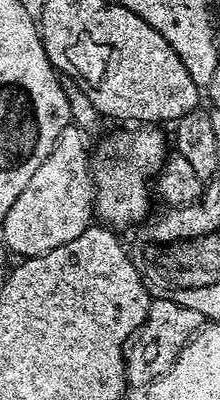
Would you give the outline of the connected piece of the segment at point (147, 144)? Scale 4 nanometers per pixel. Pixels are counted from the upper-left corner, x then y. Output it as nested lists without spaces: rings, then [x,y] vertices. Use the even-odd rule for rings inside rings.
[[[140,126],[140,127],[137,127],[137,129],[138,129],[137,132],[118,132],[118,133],[115,134],[115,136],[114,136],[114,146],[115,146],[117,152],[120,153],[120,155],[117,154],[117,152],[114,150],[113,146],[110,145],[110,144],[104,144],[100,148],[101,154],[105,156],[104,164],[105,164],[106,167],[108,167],[108,169],[106,169],[105,172],[104,172],[104,176],[105,176],[106,179],[108,179],[108,184],[112,188],[103,188],[103,186],[97,187],[96,202],[95,202],[95,205],[94,205],[94,212],[95,212],[95,215],[97,217],[99,217],[99,219],[100,219],[100,216],[101,216],[102,219],[104,219],[104,220],[101,220],[101,221],[103,221],[103,223],[105,225],[107,225],[107,227],[109,227],[113,230],[121,230],[120,228],[128,228],[128,227],[130,227],[129,229],[131,229],[133,226],[139,226],[139,225],[145,223],[145,221],[147,221],[149,219],[150,213],[148,213],[148,207],[151,206],[152,200],[151,200],[150,197],[148,197],[148,188],[149,188],[149,192],[150,192],[150,185],[153,183],[153,181],[156,180],[156,178],[159,175],[160,170],[161,170],[165,160],[167,159],[167,157],[169,156],[169,153],[170,153],[169,141],[168,141],[168,144],[167,144],[166,141],[164,141],[164,136],[163,136],[162,133],[160,133],[160,132],[163,132],[163,131],[161,131],[161,129],[159,127],[156,127],[156,126]],[[120,180],[124,180],[124,188],[116,188],[116,187],[119,186]]]

